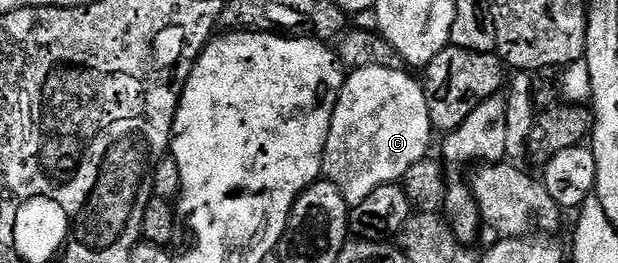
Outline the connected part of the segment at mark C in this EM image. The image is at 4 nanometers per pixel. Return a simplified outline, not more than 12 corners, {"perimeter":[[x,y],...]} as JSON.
{"perimeter":[[404,69],[346,77],[323,174],[357,207],[430,153]]}

